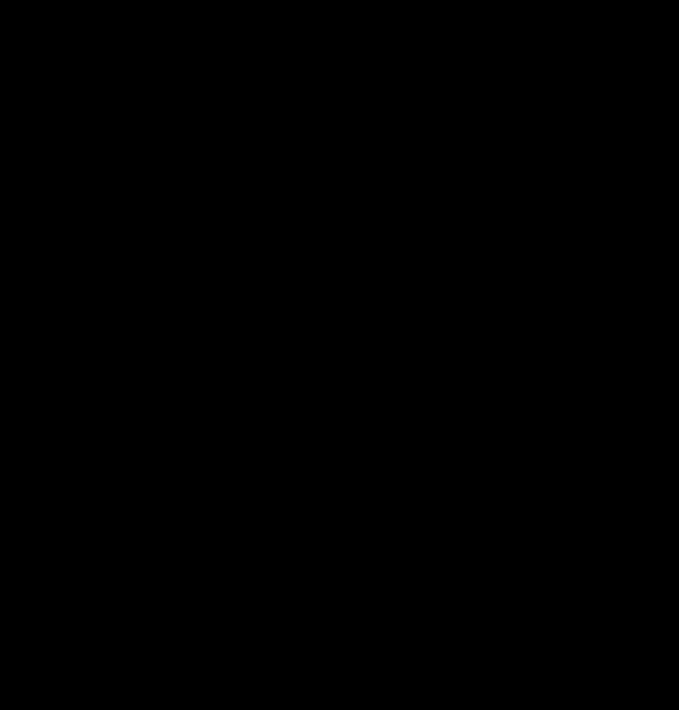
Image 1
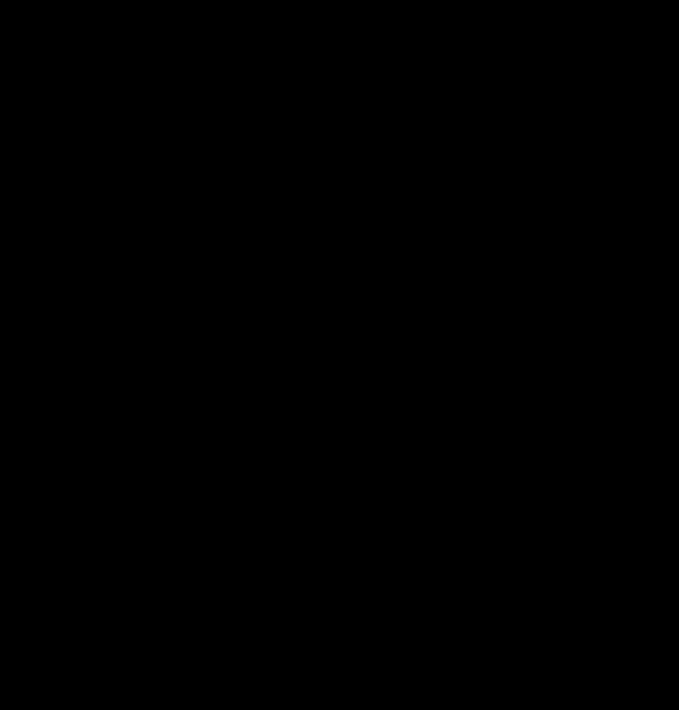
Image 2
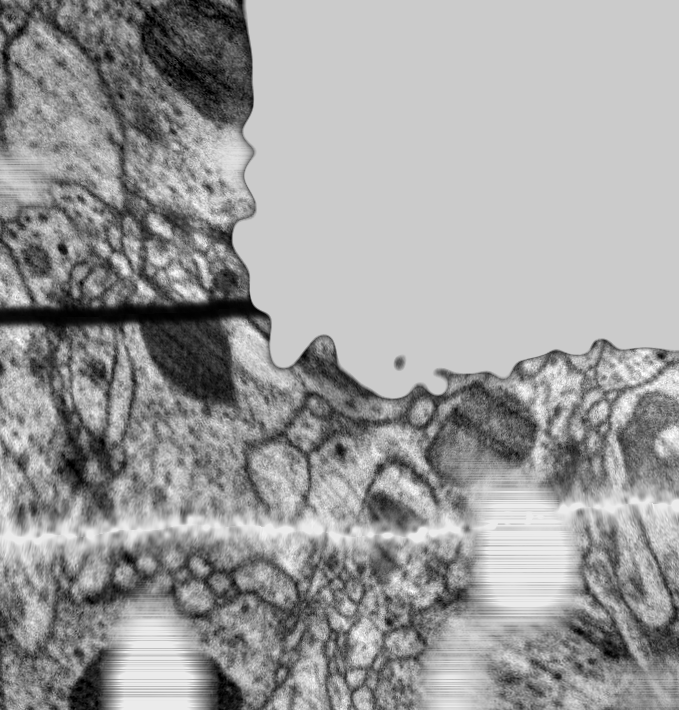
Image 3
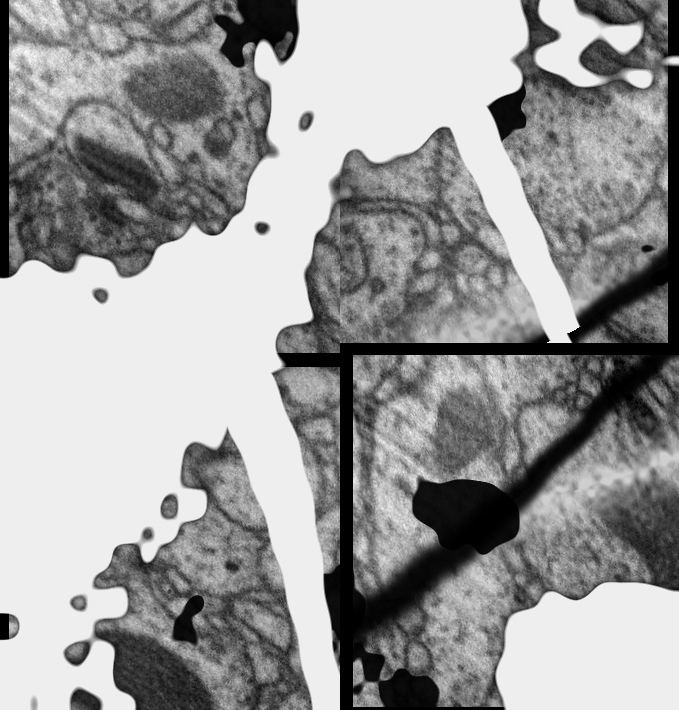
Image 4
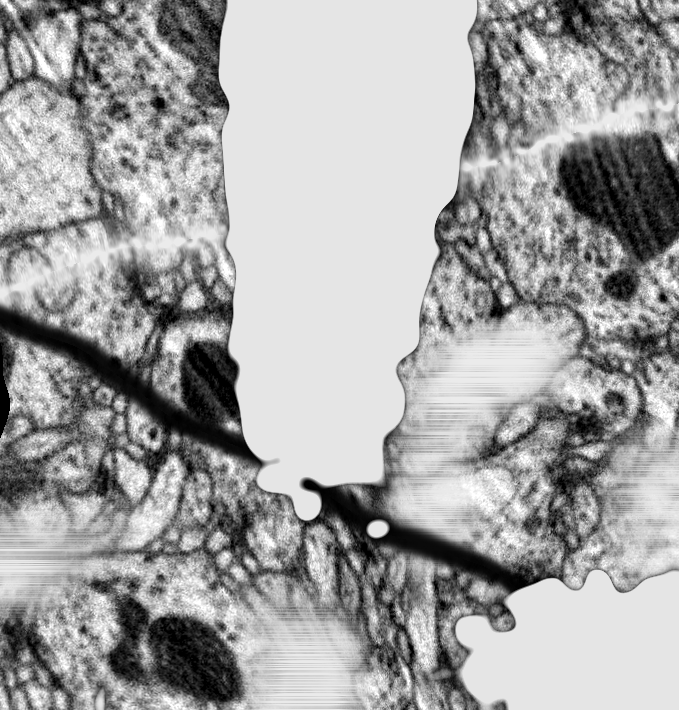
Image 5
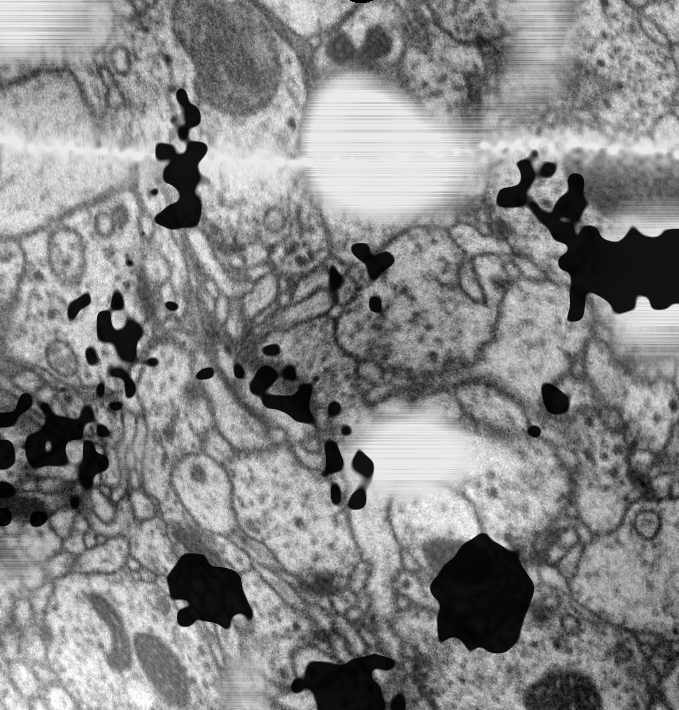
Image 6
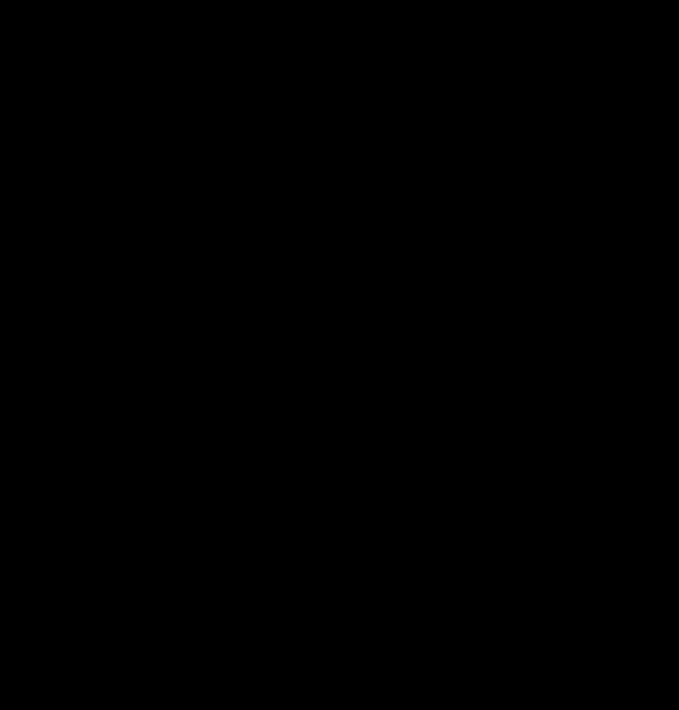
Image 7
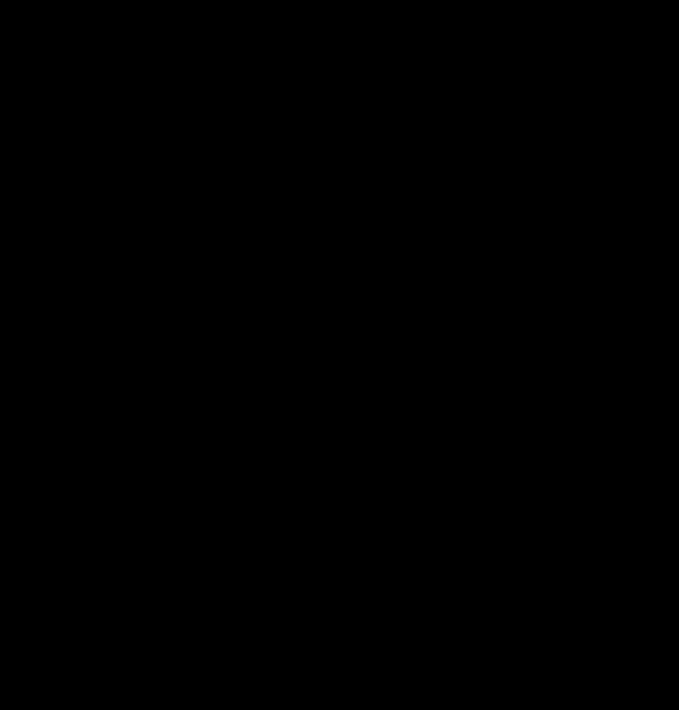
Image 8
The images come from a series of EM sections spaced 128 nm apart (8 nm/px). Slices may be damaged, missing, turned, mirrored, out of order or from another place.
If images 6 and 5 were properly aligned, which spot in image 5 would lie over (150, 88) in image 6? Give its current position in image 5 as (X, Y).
(135, 99)

